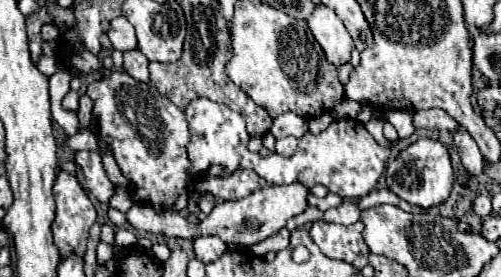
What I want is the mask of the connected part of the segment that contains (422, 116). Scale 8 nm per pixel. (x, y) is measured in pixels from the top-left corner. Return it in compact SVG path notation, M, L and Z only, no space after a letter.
M427 109L427 111L415 111L413 113L413 125L417 129L427 127L427 129L447 129L449 133L455 133L459 129L459 123L451 119L445 111L439 109Z

